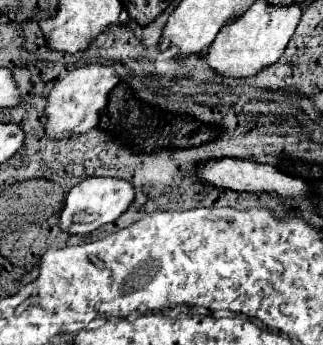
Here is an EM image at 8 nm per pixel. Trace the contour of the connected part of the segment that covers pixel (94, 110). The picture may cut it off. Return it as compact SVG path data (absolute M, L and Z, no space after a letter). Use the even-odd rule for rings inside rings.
M91 64L91 66L77 66L73 72L69 72L63 80L59 80L47 94L47 106L45 106L45 136L52 139L62 139L67 135L80 135L97 126L99 112L105 108L103 102L107 102L109 92L119 84L119 78L113 70L113 66L105 64ZM103 104L103 106L101 106ZM60 134L65 134L58 138Z

